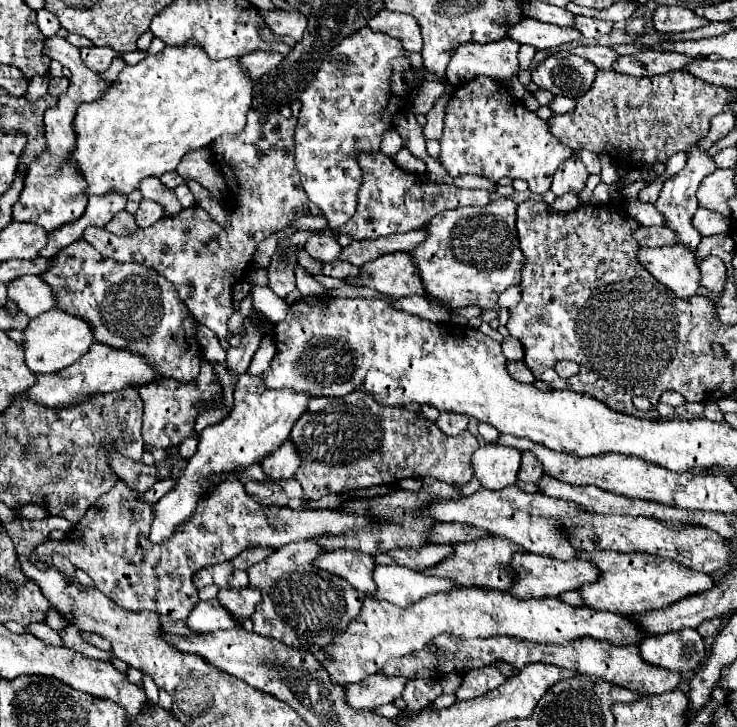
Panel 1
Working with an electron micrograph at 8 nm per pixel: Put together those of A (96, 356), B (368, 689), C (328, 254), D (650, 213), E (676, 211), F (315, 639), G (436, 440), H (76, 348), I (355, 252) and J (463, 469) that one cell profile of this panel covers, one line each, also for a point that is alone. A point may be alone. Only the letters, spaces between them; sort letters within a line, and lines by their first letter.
A
B
C
D
E
F
G J
H
I

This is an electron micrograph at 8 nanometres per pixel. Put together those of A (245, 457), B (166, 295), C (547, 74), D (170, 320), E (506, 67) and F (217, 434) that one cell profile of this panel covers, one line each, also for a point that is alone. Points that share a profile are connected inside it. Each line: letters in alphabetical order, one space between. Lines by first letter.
A F
B D
C
E

